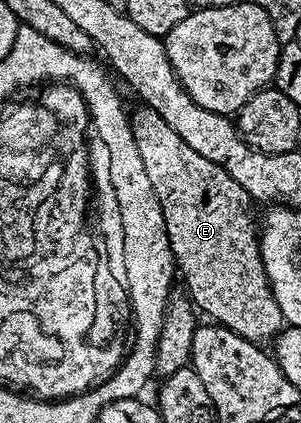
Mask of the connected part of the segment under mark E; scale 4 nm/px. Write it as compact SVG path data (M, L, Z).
M145 106L133 109L130 112L130 129L140 162L144 162L144 174L148 174L152 194L156 194L156 202L160 202L160 210L164 214L164 226L181 283L182 280L186 283L185 291L195 309L203 317L240 334L246 340L273 341L282 331L284 321L264 270L260 228L257 223L254 225L254 216L250 213L252 197L243 190L240 182L216 166L216 162L208 162L208 158L196 154L196 150L192 150L192 146L188 146L188 142L184 142L184 138L180 138L180 134L176 134L176 130L172 130L172 126L156 114L156 110Z

